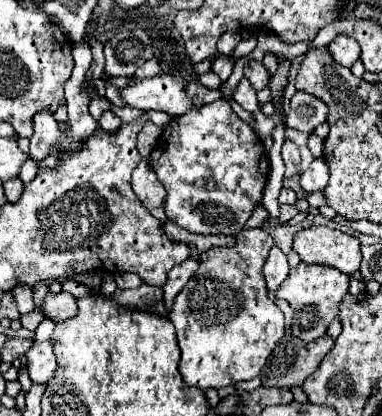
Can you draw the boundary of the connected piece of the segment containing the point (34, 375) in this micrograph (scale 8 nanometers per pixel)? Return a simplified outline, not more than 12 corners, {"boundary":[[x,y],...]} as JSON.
{"boundary":[[51,341],[27,351],[31,383],[47,383],[55,371]]}

